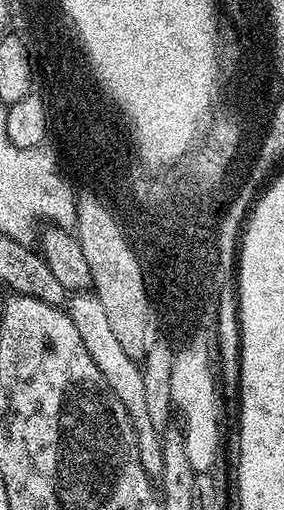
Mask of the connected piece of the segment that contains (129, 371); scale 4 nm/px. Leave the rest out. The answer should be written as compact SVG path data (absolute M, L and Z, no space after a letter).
M75 293L67 301L66 313L76 327L78 336L81 337L82 344L86 347L86 352L90 354L91 360L102 372L103 380L108 389L115 396L116 401L122 403L128 418L132 420L136 447L139 450L142 466L149 477L158 478L163 472L162 441L160 432L152 425L149 411L147 411L142 368L135 359L130 358L123 351L122 344L115 338L115 333L111 331L111 325L107 321L106 312L103 311L102 302L94 294Z

